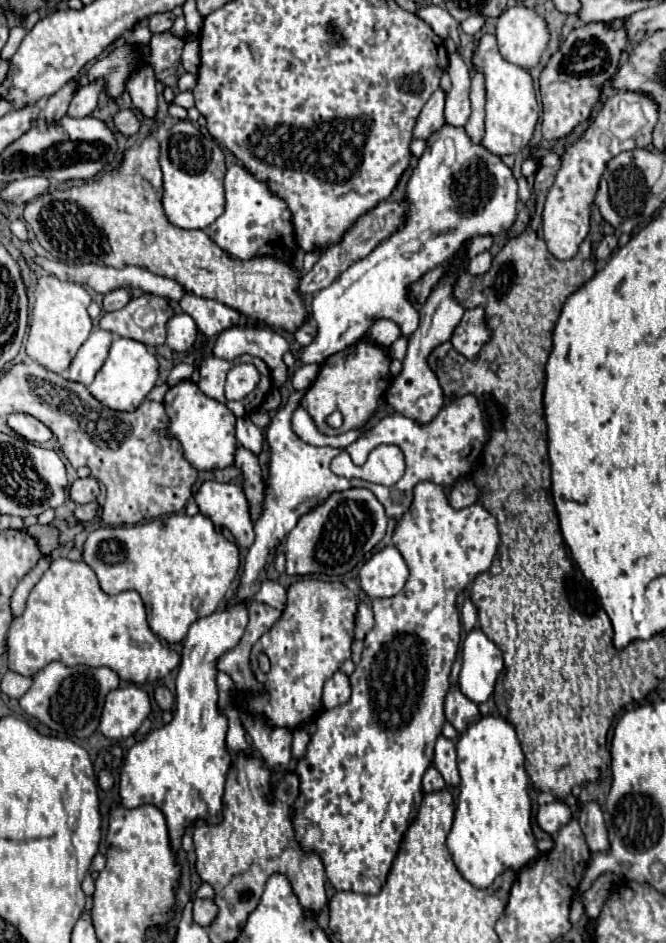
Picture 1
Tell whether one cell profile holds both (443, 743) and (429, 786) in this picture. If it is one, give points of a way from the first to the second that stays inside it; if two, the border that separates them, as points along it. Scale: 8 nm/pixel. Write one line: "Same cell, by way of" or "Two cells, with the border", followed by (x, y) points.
Two cells, with the border (433, 765), (440, 771), (440, 774), (442, 774), (442, 776), (444, 777), (444, 780), (446, 781), (448, 788)

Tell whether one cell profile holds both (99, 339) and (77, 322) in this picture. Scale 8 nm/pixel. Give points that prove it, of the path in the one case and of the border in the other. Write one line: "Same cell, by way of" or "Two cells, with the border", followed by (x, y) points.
Two cells, with the border (65, 373), (70, 367), (74, 356), (78, 353), (80, 346), (90, 337), (95, 327)

